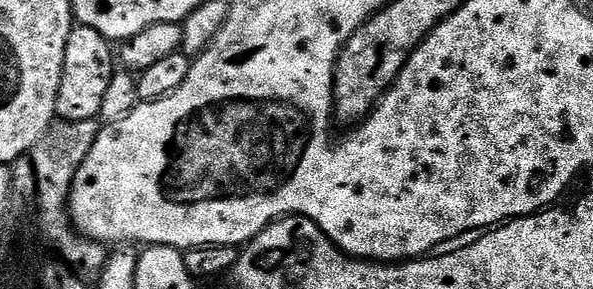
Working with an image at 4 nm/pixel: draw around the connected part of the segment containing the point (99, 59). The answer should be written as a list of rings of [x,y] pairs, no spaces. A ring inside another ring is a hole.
[[[76,25],[72,28],[72,36],[66,49],[66,61],[62,85],[56,102],[56,113],[61,120],[82,121],[96,119],[102,112],[102,101],[106,101],[106,89],[110,89],[110,81],[114,74],[113,44],[98,29]]]

